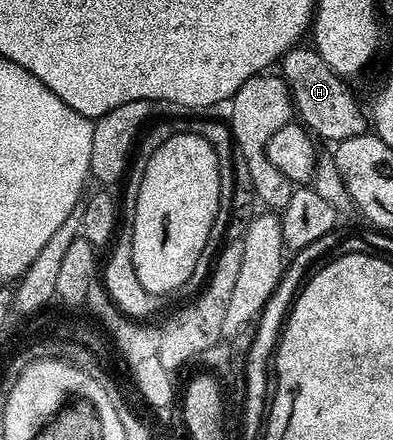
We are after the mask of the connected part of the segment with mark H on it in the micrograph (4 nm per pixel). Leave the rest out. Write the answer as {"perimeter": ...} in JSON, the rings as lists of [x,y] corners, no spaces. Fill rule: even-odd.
{"perimeter":[[[300,44],[291,47],[288,54],[281,59],[281,77],[291,90],[291,98],[295,101],[295,114],[298,121],[316,139],[324,138],[330,144],[338,144],[353,136],[368,133],[369,118],[365,106],[355,99],[353,91],[347,87],[348,79],[342,74],[333,72],[325,60],[310,45]]]}

